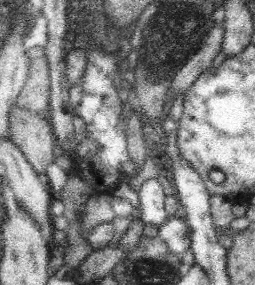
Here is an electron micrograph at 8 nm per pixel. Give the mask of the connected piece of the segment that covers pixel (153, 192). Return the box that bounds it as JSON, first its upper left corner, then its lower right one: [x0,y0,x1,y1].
[138,179,169,226]

